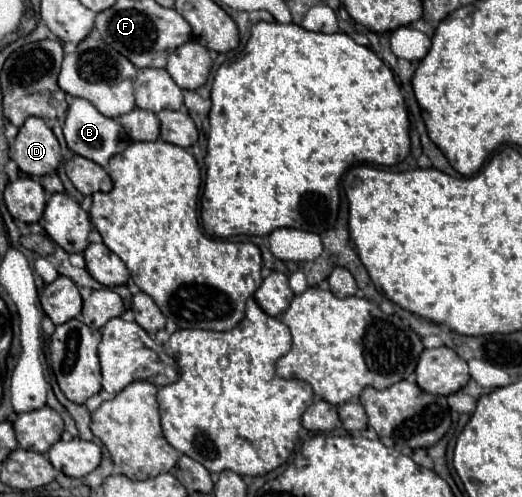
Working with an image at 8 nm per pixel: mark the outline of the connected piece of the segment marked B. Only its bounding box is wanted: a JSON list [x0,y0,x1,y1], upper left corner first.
[62,99,130,167]

